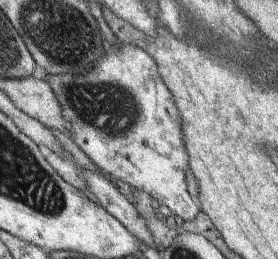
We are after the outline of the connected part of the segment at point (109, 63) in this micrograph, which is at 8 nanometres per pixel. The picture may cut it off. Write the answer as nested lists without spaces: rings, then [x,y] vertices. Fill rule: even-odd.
[[[133,44],[109,46],[107,48],[107,56],[103,56],[103,64],[99,63],[99,66],[93,72],[83,73],[81,76],[77,76],[77,74],[53,76],[53,74],[47,73],[45,74],[45,81],[49,82],[51,88],[54,89],[55,96],[58,97],[64,109],[66,120],[71,124],[71,130],[68,135],[101,172],[107,176],[109,175],[115,182],[119,182],[124,189],[128,187],[128,189],[139,188],[139,190],[145,190],[149,196],[156,198],[161,205],[168,207],[183,222],[193,221],[193,218],[197,216],[199,208],[193,202],[191,194],[187,192],[187,182],[185,182],[185,176],[187,176],[187,170],[189,170],[190,166],[190,160],[187,160],[187,158],[189,158],[190,154],[186,150],[185,134],[182,130],[182,116],[177,106],[175,106],[174,94],[170,92],[166,84],[163,84],[162,78],[157,74],[157,65],[154,62],[153,56],[149,56],[145,48],[142,49],[140,46],[133,46]]]

